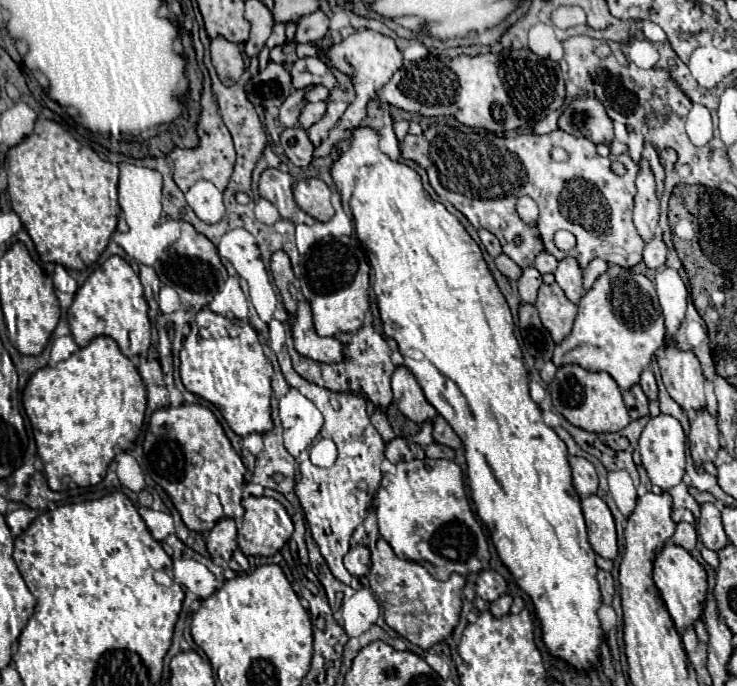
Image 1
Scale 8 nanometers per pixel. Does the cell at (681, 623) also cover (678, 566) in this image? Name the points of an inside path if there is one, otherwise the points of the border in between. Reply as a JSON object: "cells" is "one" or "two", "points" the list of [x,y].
{"cells":"one","points":[[672,602]]}

